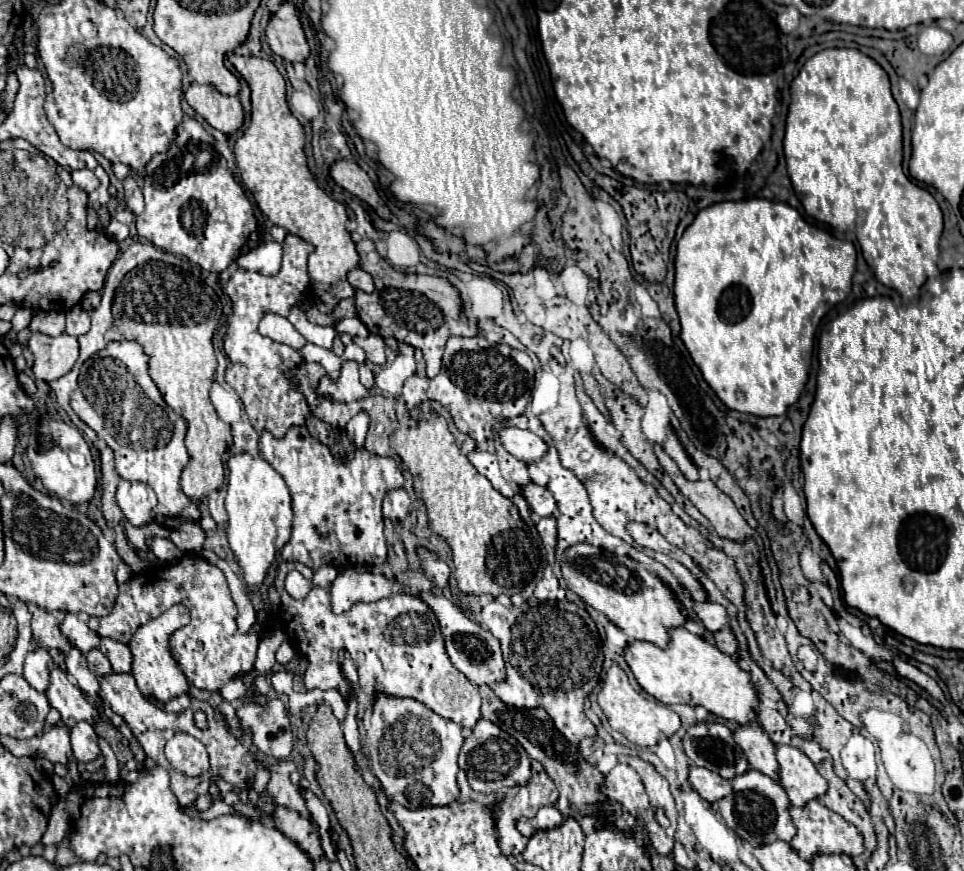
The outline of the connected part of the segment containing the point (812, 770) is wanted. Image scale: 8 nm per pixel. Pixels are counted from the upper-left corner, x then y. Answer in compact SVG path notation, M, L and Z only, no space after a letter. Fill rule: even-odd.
M777 746L781 766L781 786L789 794L793 806L805 806L809 800L823 798L827 780L817 772L815 764L793 746Z

